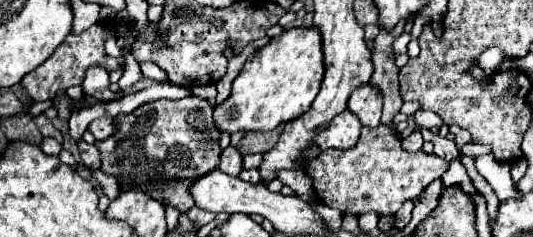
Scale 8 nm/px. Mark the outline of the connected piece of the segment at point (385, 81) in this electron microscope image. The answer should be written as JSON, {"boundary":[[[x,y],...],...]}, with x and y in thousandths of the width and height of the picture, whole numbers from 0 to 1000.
{"boundary":[[[752,84],[749,101],[741,101],[741,118],[734,127],[715,127],[711,152],[704,160],[704,194],[700,194],[700,321],[696,321],[696,354],[707,363],[719,397],[719,489],[715,515],[734,532],[737,489],[749,473],[756,422],[749,397],[749,346],[745,346],[745,278],[741,278],[741,219],[737,219],[737,169],[745,152],[756,143],[756,110],[760,84]]]}

